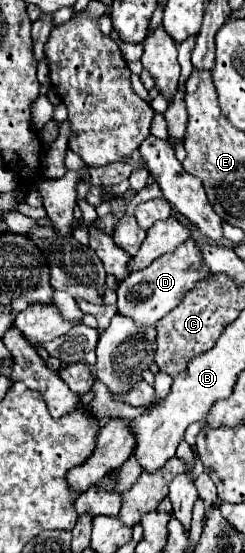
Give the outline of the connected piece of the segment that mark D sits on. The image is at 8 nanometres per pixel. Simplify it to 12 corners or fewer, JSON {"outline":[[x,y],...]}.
{"outline":[[195,242],[159,256],[117,288],[117,312],[157,322],[209,276]]}

